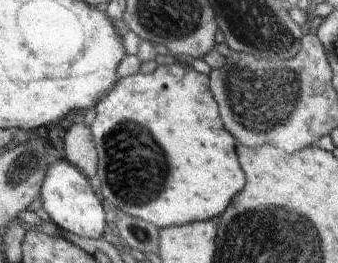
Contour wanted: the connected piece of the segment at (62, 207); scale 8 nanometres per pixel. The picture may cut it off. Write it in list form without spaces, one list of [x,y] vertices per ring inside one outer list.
[[[65,158],[51,159],[48,164],[39,196],[43,209],[60,228],[78,236],[101,239],[104,226],[109,222],[109,214],[92,191],[86,176]]]

